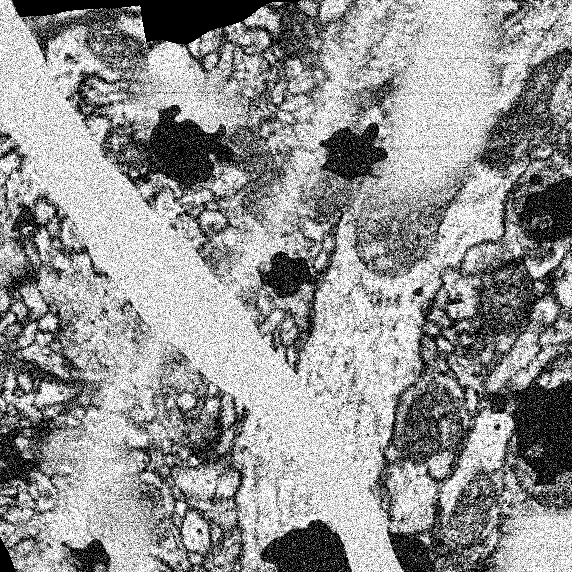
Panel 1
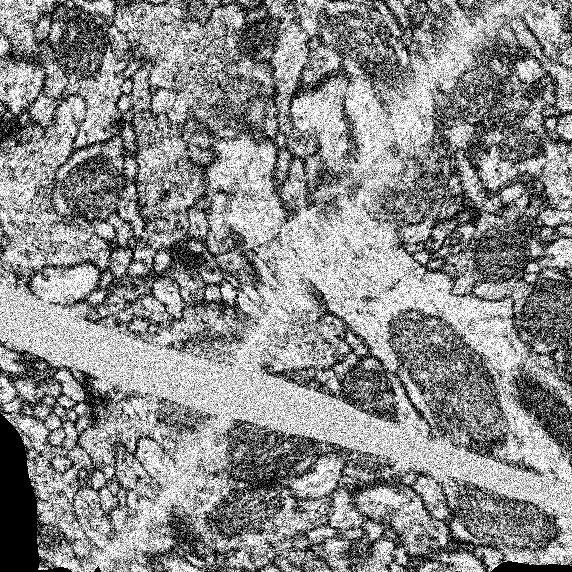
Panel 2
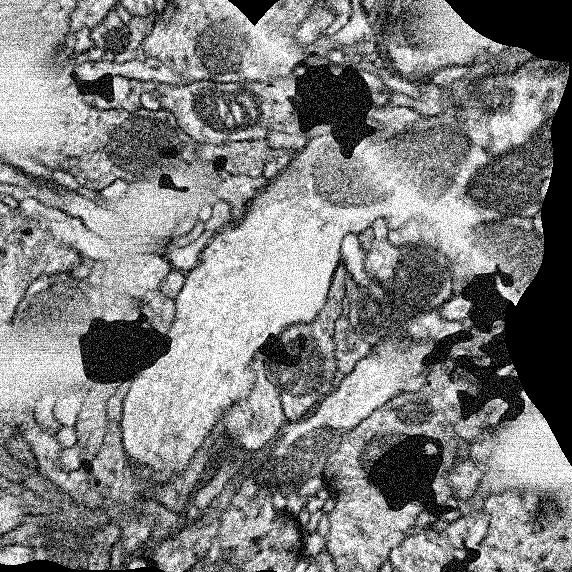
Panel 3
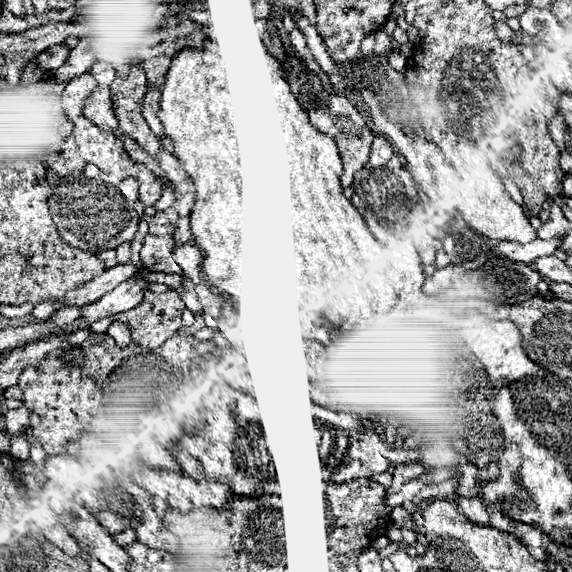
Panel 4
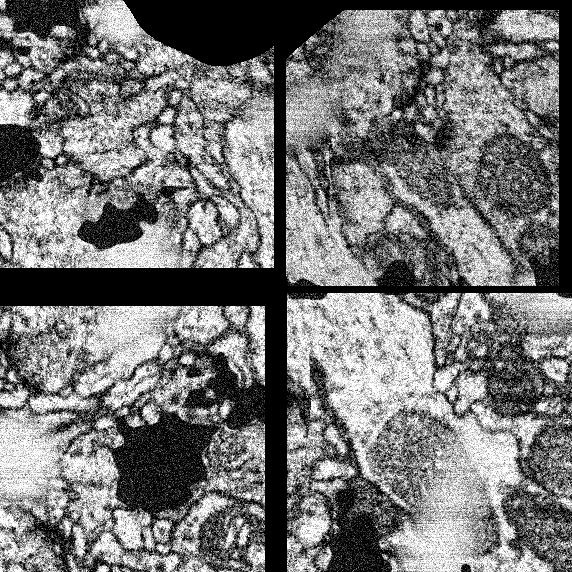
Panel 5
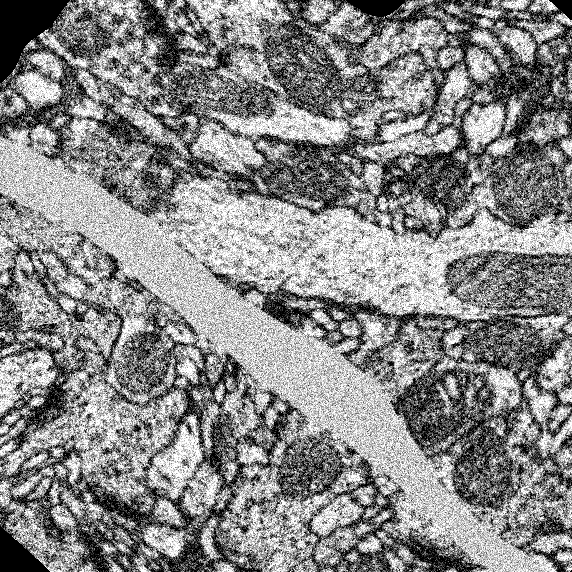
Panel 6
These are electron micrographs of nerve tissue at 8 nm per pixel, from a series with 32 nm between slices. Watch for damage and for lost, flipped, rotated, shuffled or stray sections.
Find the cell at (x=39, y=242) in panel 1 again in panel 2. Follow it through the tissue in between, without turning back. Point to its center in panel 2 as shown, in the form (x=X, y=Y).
(x=98, y=480)

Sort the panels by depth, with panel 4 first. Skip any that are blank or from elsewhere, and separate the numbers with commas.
4, 3, 5, 1, 6, 2

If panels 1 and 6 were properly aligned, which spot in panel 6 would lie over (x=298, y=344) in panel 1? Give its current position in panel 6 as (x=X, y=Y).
(x=344, y=310)

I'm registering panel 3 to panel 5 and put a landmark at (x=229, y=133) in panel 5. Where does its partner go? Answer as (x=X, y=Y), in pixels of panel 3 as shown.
(x=128, y=433)

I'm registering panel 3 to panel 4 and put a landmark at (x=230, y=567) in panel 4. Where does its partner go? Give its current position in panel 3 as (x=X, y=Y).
(x=192, y=14)

